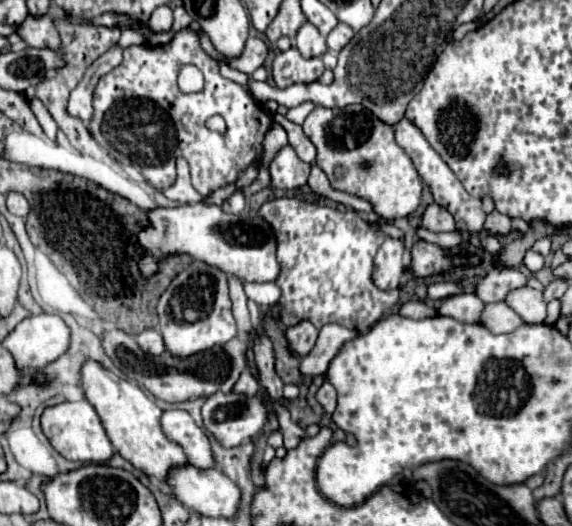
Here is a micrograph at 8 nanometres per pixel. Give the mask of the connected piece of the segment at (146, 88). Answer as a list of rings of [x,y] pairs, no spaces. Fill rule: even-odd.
[[[182,29],[176,33],[172,43],[162,45],[162,47],[148,47],[148,45],[132,45],[124,51],[124,61],[118,65],[118,69],[112,69],[110,73],[102,75],[96,89],[94,89],[94,99],[92,99],[94,115],[90,119],[90,135],[94,141],[108,151],[108,155],[122,163],[122,165],[132,165],[136,167],[146,181],[158,191],[168,189],[176,181],[176,159],[184,157],[190,165],[190,177],[192,177],[192,187],[200,193],[206,195],[210,191],[216,191],[218,187],[230,185],[236,181],[238,173],[244,171],[246,167],[254,165],[262,157],[262,141],[264,135],[268,133],[272,125],[272,115],[264,111],[248,91],[244,91],[238,83],[224,79],[218,71],[218,63],[210,59],[200,43],[198,35],[192,29]],[[192,63],[204,73],[204,89],[200,93],[182,93],[178,89],[176,77],[178,71],[186,65]],[[212,115],[222,115],[226,121],[226,135],[214,133],[206,127],[206,119]]]

